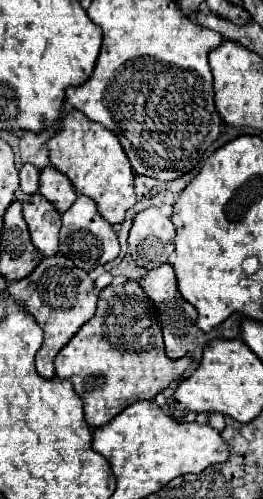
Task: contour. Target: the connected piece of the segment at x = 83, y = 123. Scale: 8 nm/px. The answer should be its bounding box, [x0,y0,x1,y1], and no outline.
[47,109,137,223]

